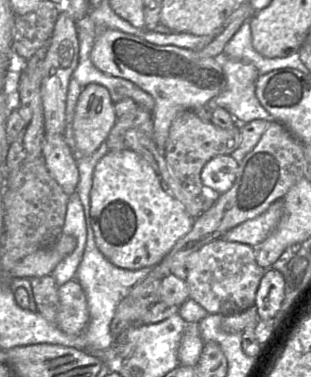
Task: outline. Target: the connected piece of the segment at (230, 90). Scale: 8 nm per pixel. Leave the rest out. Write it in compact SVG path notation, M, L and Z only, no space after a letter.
M224 53L218 58L225 74L224 88L206 105L213 110L218 107L226 109L237 124L257 119L274 121L256 96L257 68L250 62L230 58Z

